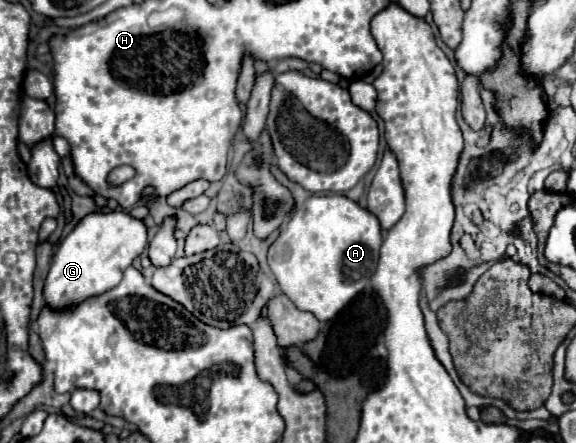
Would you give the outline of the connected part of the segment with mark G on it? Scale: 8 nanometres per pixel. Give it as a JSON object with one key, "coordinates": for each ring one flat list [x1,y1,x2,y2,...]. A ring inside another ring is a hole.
{"coordinates":[[92,212,62,240,44,282,44,304,52,310,72,308,92,296,104,294,120,284,122,272,148,246,148,232,142,220,126,212]]}

